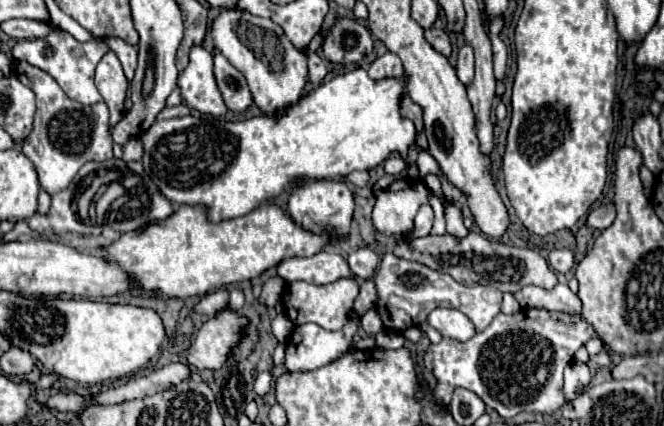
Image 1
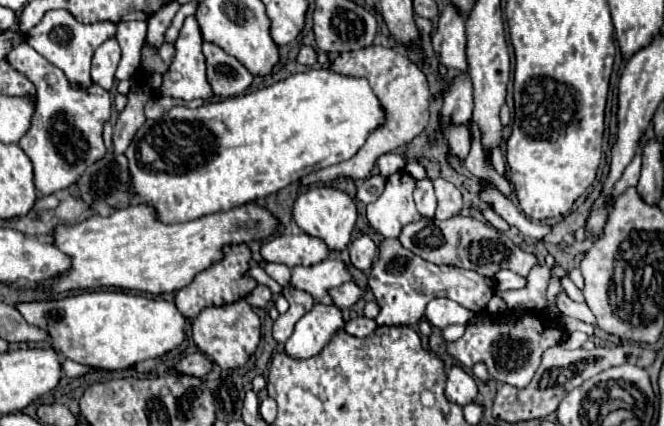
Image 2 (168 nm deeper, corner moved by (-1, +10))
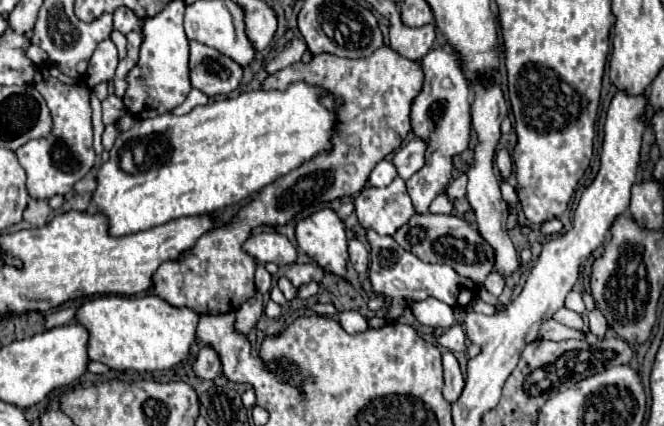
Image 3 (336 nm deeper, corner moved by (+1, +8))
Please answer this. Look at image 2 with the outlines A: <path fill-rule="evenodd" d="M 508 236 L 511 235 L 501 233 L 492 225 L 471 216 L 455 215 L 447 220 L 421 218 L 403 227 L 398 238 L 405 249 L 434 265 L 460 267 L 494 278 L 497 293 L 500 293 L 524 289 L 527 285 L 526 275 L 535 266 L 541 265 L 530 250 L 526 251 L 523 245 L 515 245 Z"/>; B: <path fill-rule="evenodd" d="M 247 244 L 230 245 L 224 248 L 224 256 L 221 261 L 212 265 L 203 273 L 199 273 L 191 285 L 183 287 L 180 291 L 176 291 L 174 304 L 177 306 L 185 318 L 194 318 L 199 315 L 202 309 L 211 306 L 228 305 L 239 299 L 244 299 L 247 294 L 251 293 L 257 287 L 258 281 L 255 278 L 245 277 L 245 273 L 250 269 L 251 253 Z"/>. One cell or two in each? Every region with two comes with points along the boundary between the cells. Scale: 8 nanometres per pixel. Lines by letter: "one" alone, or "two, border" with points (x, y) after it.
A: two, border (525, 276), (509, 269), (502, 269), (494, 275), (494, 278)
B: one

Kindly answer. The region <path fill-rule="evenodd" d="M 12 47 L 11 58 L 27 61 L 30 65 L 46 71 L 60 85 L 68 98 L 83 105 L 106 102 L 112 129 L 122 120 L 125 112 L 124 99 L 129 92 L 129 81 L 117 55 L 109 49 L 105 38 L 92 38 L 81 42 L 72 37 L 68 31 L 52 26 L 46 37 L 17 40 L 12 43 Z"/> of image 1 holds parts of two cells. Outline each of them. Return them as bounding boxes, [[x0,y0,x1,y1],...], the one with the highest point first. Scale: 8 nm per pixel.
[[11,27,109,105],[94,50,129,129]]

